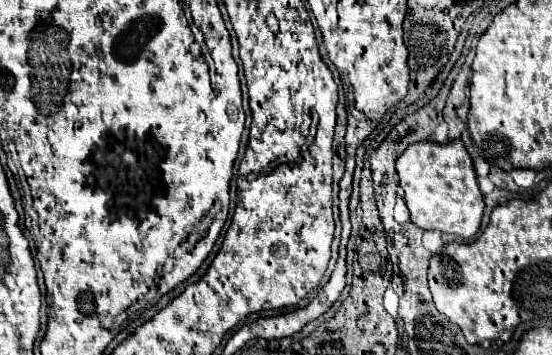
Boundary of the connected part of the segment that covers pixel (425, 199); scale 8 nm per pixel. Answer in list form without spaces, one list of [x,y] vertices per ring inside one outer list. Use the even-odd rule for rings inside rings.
[[[462,139],[448,141],[446,145],[432,143],[432,141],[420,141],[408,145],[408,149],[398,157],[396,171],[400,179],[400,187],[404,189],[404,201],[410,211],[410,221],[420,229],[434,229],[440,233],[452,233],[462,239],[470,239],[478,233],[482,223],[482,211],[484,211],[484,195],[476,183],[476,171],[472,165],[472,159],[462,143]]]

